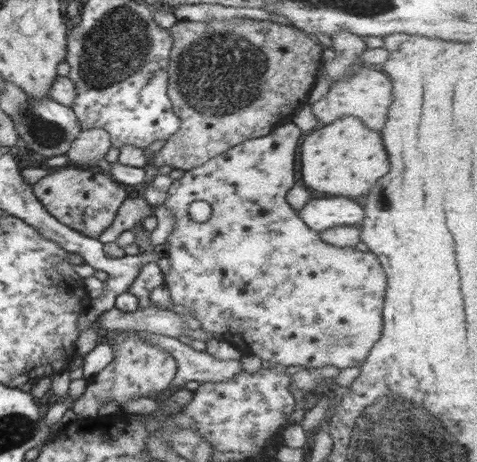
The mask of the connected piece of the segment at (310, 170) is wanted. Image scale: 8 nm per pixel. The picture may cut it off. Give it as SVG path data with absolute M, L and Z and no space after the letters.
M341 116L334 124L305 135L300 146L302 158L302 180L306 187L320 194L334 197L363 196L376 184L378 178L388 174L388 154L382 146L380 134L366 128L358 118Z

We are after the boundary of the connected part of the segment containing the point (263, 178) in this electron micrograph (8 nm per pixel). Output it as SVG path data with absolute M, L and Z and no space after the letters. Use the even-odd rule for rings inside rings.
M293 122L280 124L266 136L242 141L240 144L229 148L226 152L207 160L202 166L191 168L185 171L180 179L174 180L168 190L168 198L163 202L174 216L174 230L168 238L168 254L166 256L170 262L170 270L167 276L164 275L163 285L168 288L170 298L174 301L177 309L190 313L201 324L203 337L206 333L209 336L225 340L240 349L244 355L256 355L262 360L275 363L278 368L291 368L292 370L301 368L320 369L321 367L336 367L345 369L348 367L361 367L370 349L381 337L383 327L383 303L387 289L387 279L384 270L377 257L368 252L360 252L355 248L338 248L323 242L318 231L311 230L299 217L287 201L287 192L295 185L294 182L294 160L296 160L296 148L298 139L304 136L301 130ZM194 200L204 200L212 208L210 218L205 222L195 222L188 213L188 206Z

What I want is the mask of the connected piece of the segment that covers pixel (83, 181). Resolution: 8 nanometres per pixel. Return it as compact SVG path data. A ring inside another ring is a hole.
M67 168L50 173L31 185L33 193L52 217L86 237L98 239L109 229L128 191L109 175L92 173L88 168Z

